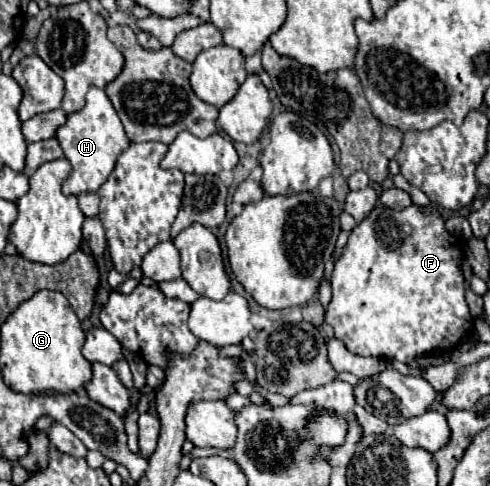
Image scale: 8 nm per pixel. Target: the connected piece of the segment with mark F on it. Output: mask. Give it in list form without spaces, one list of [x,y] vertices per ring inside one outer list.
[[[377,204],[371,214],[353,228],[339,260],[335,262],[335,270],[333,270],[333,276],[331,276],[331,290],[333,290],[333,296],[331,296],[331,302],[325,310],[325,322],[329,326],[333,326],[335,330],[335,336],[347,346],[349,352],[353,354],[359,354],[359,356],[377,356],[377,358],[383,358],[383,360],[399,360],[399,362],[411,362],[415,356],[421,356],[421,354],[437,354],[439,350],[443,352],[449,352],[453,348],[457,348],[459,344],[463,344],[463,340],[473,332],[473,316],[469,312],[469,306],[467,306],[467,300],[465,300],[465,280],[463,280],[463,274],[461,274],[461,268],[459,268],[459,262],[465,254],[465,248],[463,244],[459,242],[457,236],[449,234],[443,226],[443,216],[431,208],[431,214],[423,214],[415,204],[411,204],[409,208],[405,210],[391,210],[387,206],[381,206]]]

